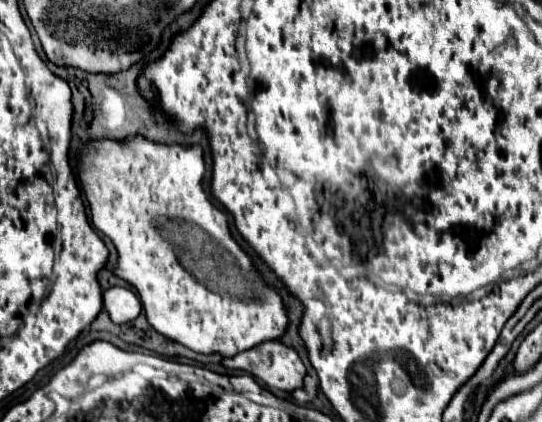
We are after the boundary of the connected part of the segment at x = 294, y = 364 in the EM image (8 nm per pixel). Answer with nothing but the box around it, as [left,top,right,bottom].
[223,341,303,391]

